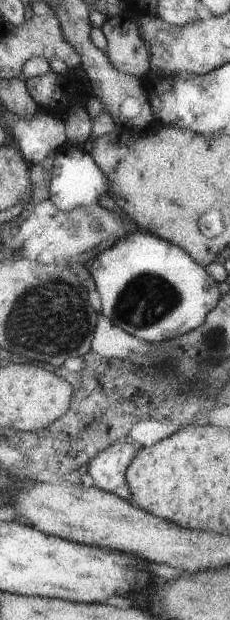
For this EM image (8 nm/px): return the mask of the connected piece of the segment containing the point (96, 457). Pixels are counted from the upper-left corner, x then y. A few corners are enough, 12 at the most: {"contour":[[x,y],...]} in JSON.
{"contour":[[123,439],[90,452],[92,486],[130,500],[125,471],[134,446]]}

